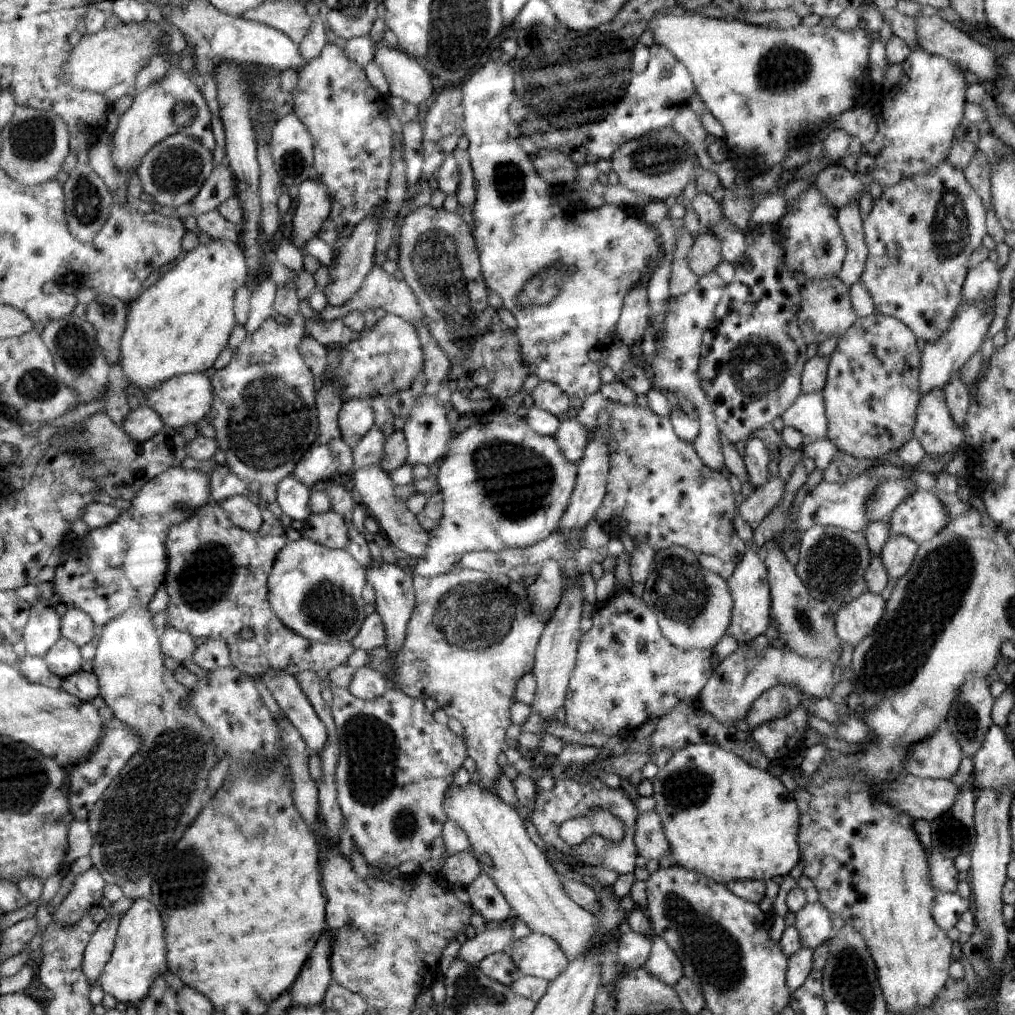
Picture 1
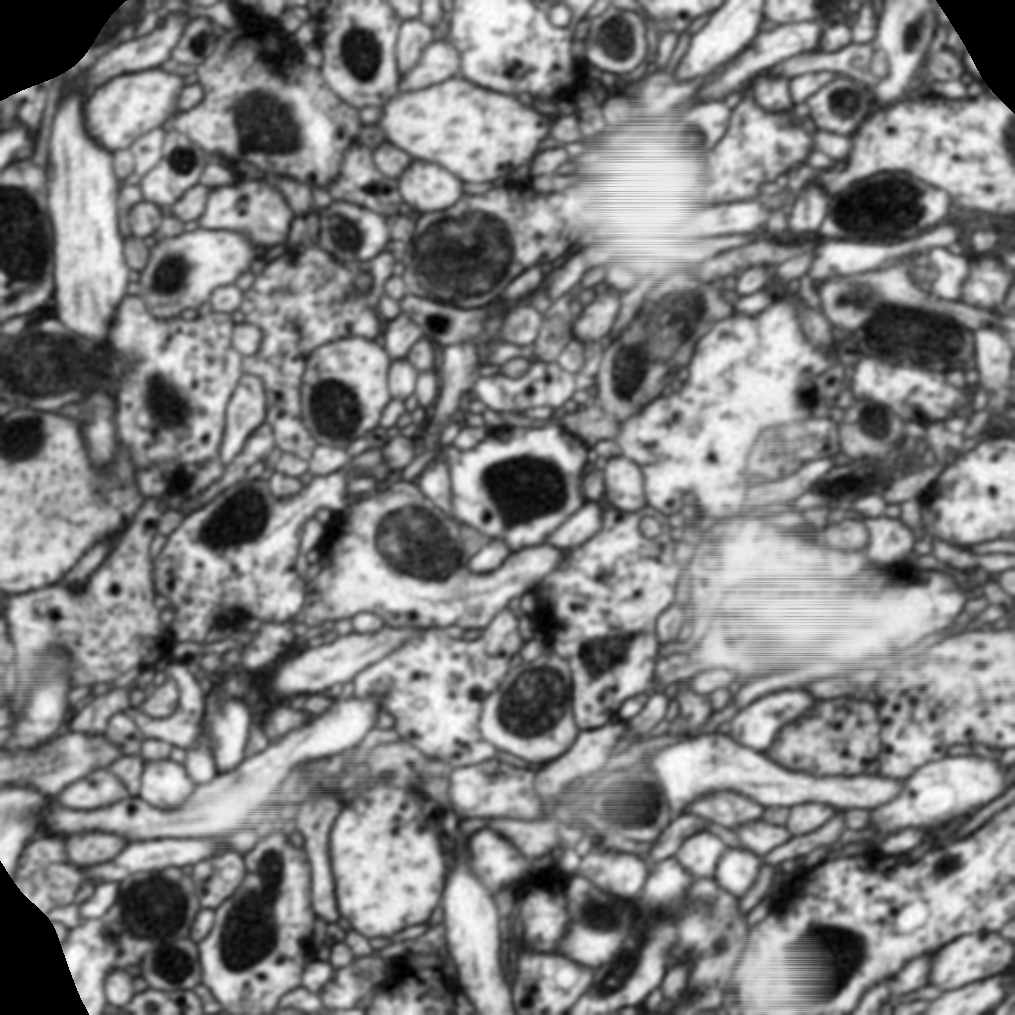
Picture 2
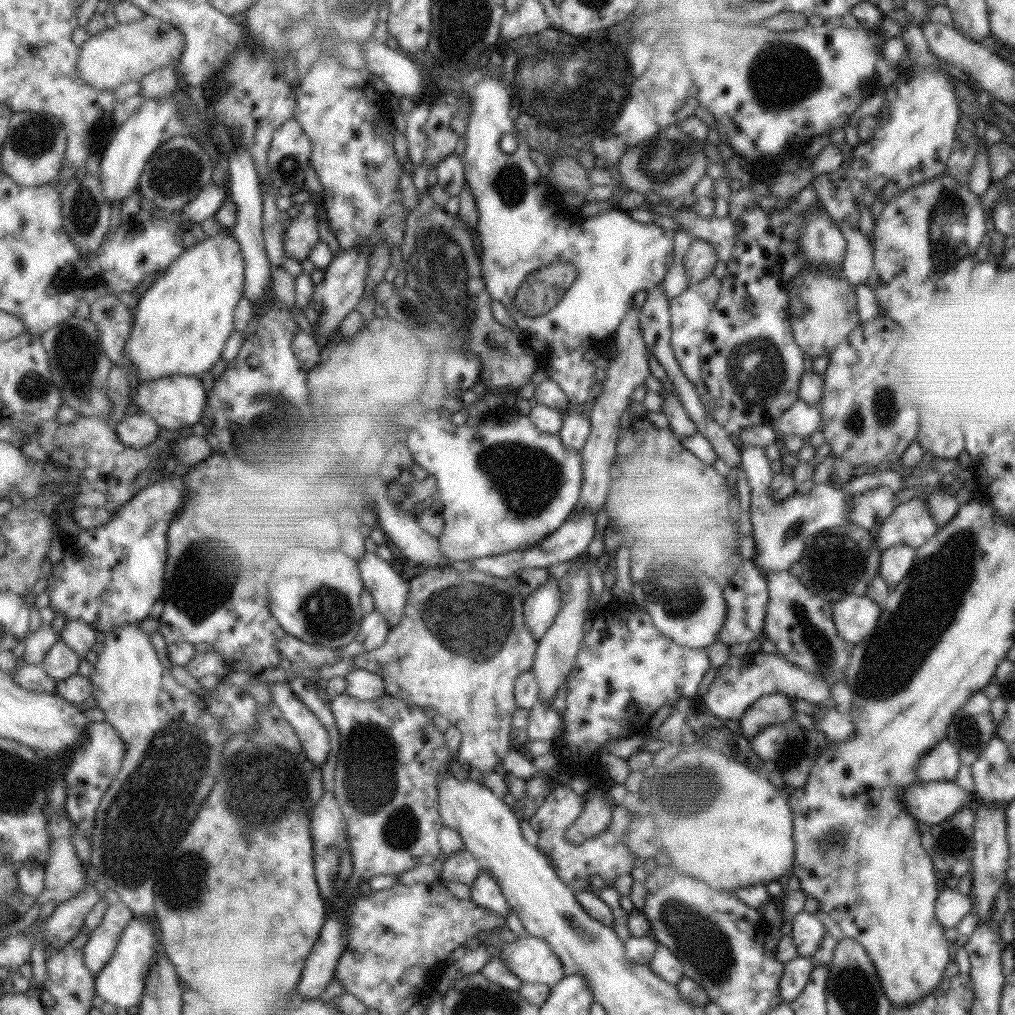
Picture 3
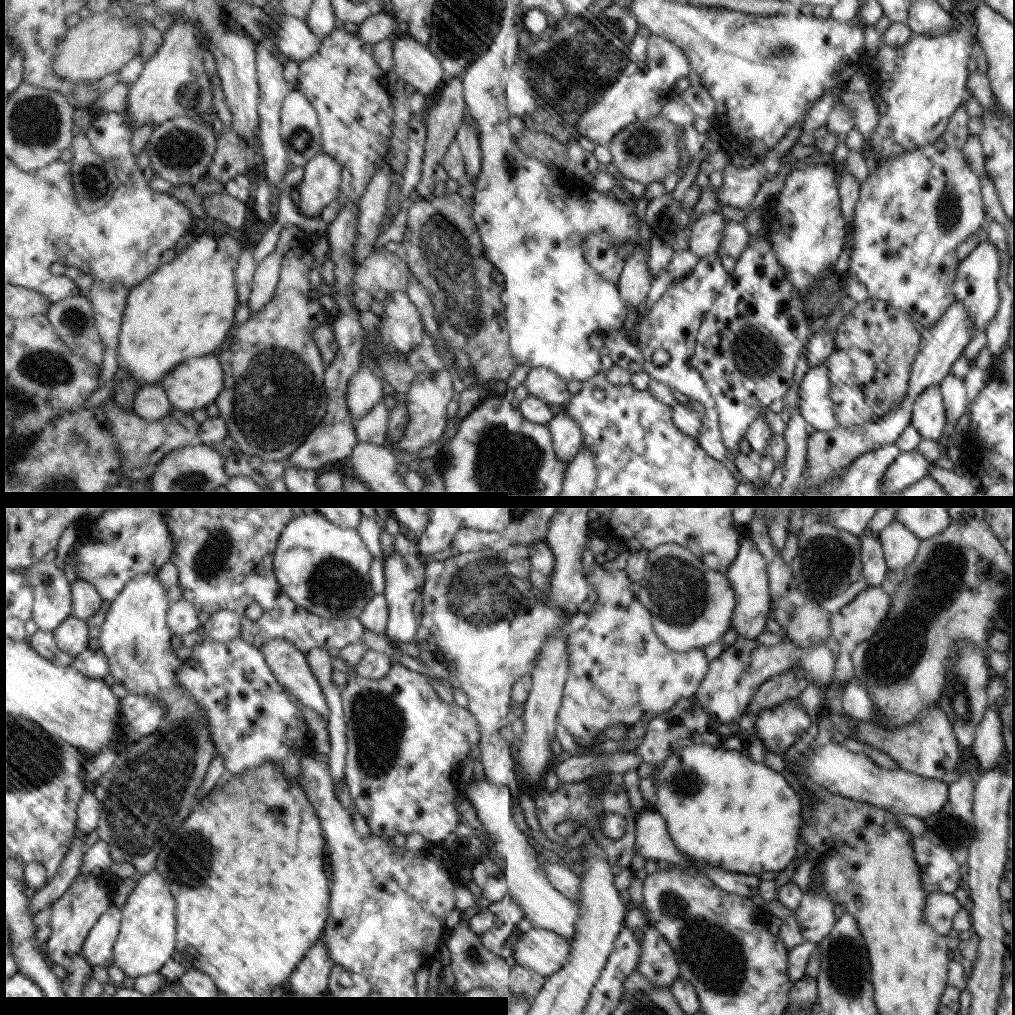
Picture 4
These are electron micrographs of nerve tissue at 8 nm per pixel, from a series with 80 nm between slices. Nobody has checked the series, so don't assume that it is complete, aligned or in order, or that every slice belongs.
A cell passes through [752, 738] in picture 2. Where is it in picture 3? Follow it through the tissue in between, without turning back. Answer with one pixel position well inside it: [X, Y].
[803, 420]

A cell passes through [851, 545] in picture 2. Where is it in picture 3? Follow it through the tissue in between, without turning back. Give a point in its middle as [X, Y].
[698, 263]

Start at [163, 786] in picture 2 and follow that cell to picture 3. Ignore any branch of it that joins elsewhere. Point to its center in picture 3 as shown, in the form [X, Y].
[533, 960]

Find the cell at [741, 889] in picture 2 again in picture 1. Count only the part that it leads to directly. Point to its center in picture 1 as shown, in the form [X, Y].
[921, 517]

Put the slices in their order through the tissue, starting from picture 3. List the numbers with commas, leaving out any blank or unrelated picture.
3, 1, 4, 2

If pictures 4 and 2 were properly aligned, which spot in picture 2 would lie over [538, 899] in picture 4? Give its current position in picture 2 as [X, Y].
[198, 750]

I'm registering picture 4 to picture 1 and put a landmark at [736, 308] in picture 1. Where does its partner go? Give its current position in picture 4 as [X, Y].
[734, 296]

